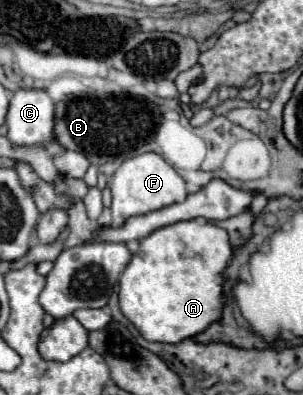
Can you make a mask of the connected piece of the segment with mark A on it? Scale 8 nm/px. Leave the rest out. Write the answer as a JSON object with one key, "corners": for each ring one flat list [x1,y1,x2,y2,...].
{"corners":[[203,218,155,229,139,241,139,251,119,277,121,313,147,341,179,343,205,331,219,319,225,303,221,297,221,273,231,253,227,231]]}

